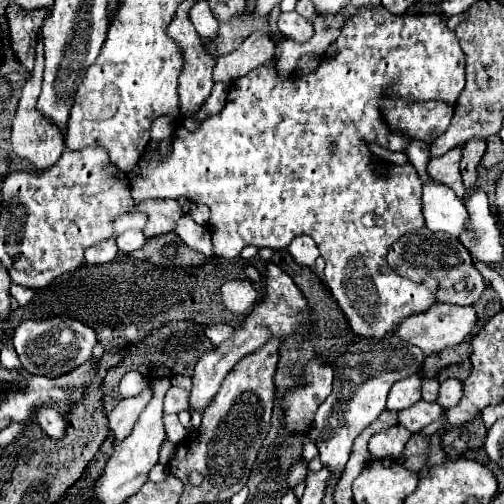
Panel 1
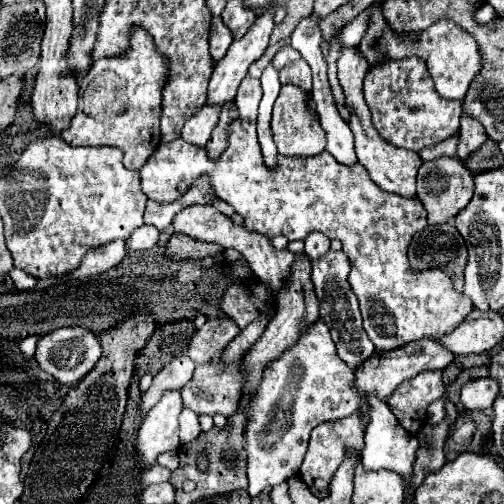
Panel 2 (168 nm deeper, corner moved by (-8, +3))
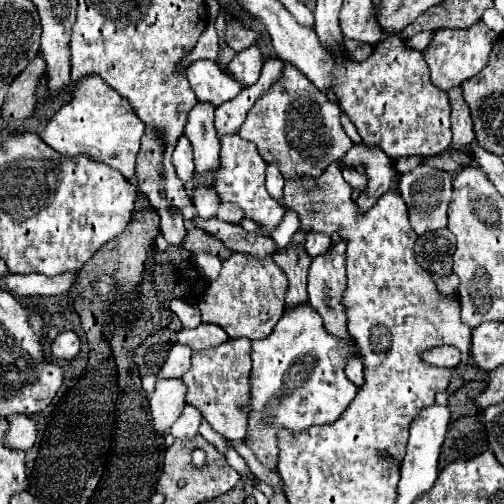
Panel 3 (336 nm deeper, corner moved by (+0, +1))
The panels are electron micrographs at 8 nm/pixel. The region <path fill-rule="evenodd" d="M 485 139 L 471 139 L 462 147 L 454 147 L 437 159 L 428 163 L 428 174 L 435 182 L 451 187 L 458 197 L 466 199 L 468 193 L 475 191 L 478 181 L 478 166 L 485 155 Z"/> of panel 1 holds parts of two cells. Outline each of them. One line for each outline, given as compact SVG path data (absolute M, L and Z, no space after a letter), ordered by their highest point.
M471 139L462 146L462 159L459 168L468 193L477 188L478 166L481 165L486 148L485 139Z
M454 147L437 159L431 158L427 170L435 182L444 183L445 186L451 187L458 197L466 199L468 192L459 168L461 159L462 147Z

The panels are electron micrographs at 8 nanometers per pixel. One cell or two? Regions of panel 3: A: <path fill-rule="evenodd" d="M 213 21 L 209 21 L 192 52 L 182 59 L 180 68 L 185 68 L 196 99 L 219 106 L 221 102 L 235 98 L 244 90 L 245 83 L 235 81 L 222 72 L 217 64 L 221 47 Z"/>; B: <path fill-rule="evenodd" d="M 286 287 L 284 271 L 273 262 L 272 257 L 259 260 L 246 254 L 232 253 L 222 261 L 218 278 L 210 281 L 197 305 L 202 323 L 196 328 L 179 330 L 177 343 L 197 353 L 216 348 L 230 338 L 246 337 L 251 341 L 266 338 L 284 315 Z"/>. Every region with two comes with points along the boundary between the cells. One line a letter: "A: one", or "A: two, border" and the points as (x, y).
A: two, border (216, 61), (209, 58), (196, 59), (185, 68)
B: two, border (202, 323), (210, 322), (219, 325), (229, 338)

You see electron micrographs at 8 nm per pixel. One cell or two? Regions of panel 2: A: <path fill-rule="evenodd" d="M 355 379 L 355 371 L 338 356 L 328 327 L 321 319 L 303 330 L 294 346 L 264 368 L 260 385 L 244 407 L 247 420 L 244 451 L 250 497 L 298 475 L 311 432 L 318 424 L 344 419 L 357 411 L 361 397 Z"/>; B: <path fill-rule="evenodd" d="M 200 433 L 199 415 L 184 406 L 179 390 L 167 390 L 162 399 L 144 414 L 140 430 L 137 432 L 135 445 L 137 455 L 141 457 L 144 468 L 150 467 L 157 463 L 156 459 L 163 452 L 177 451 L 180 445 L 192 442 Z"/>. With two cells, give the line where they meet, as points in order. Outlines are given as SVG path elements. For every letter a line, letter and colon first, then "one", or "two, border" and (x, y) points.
A: one
B: two, border (184, 406), (178, 417), (178, 438), (181, 444)

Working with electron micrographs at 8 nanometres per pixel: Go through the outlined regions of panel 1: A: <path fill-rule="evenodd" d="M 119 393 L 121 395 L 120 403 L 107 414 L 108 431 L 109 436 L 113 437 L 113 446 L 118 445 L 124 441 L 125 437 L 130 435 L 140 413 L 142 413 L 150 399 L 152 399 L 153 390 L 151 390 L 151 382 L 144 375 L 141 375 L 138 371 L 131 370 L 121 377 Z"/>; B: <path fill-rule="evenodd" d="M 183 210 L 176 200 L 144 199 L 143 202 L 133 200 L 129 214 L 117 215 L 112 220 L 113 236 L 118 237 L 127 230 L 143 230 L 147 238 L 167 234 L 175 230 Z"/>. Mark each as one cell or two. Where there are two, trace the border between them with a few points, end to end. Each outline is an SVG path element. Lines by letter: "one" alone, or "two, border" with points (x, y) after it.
A: two, border (150, 385), (147, 385), (134, 396), (121, 398)
B: two, border (129, 214), (136, 211), (142, 211), (145, 214), (146, 222), (143, 229)

